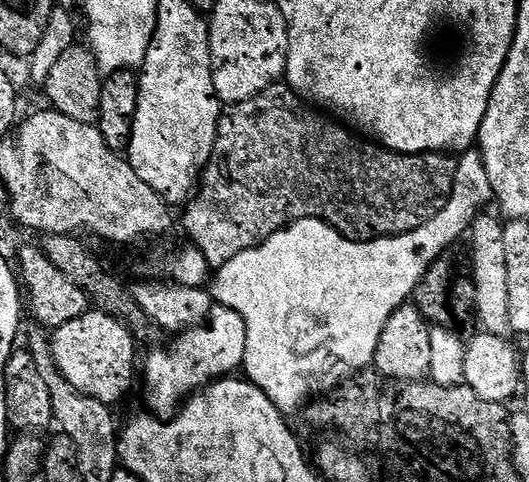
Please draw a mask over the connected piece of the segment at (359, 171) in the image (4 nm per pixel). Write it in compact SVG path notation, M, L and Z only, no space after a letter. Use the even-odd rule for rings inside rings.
M271 87L252 99L223 108L210 161L202 170L200 184L182 217L182 225L190 236L189 244L204 255L211 270L224 267L228 259L236 259L236 255L264 243L300 219L327 221L349 241L375 241L416 231L416 227L424 227L428 219L444 211L444 203L452 195L452 179L456 179L453 156L394 153L381 143L355 135L337 120L321 115L326 116L289 87Z

